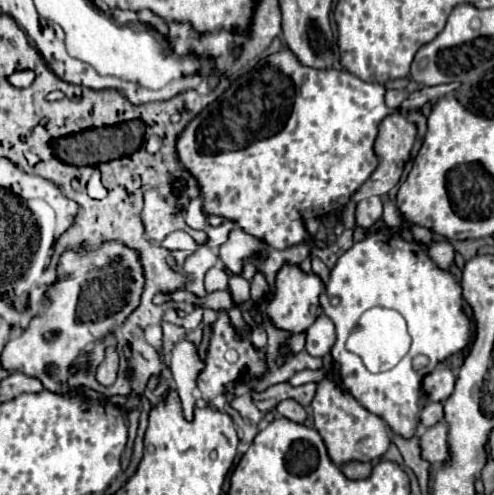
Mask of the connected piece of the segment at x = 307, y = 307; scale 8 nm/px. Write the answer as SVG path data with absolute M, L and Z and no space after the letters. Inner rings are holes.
M285 265L275 281L275 297L271 301L267 301L265 305L265 315L271 317L271 321L279 327L285 329L289 333L301 333L307 331L313 321L319 317L321 307L319 307L319 295L323 291L323 283L317 275L313 273L303 273L299 267L289 267Z

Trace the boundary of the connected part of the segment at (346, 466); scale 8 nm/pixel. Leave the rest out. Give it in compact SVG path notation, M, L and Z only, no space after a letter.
M347 461L341 465L341 471L349 477L349 479L363 479L371 473L373 465L371 463L363 463L363 461Z

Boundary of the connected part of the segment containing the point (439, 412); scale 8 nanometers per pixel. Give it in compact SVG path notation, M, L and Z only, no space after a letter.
M429 401L421 411L421 425L431 427L431 425L441 423L441 421L443 421L443 403Z

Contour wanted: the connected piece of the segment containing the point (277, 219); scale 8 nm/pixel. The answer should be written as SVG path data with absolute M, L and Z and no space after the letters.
M281 49L275 55L269 55L267 59L261 59L253 71L237 81L233 81L233 85L229 87L229 91L225 91L213 105L209 105L205 111L201 111L201 115L197 115L181 133L179 141L177 141L177 153L179 153L179 161L185 165L187 171L191 171L199 185L201 185L201 195L203 195L203 205L207 213L213 215L221 215L225 219L233 219L245 233L263 239L269 247L273 249L287 249L291 245L307 244L314 246L314 239L308 232L303 232L303 228L293 228L294 224L300 224L301 219L305 219L307 213L313 211L329 211L329 203L335 207L343 207L351 201L351 197L355 195L355 191L371 177L371 173L377 167L377 155L373 151L373 141L377 137L377 127L381 123L381 119L385 115L391 113L391 109L385 105L383 101L385 95L385 87L379 83L365 83L359 77L347 73L347 71L337 71L337 69L329 69L329 71L319 71L319 69L311 69L305 67L297 61L297 57L289 51L289 49Z

